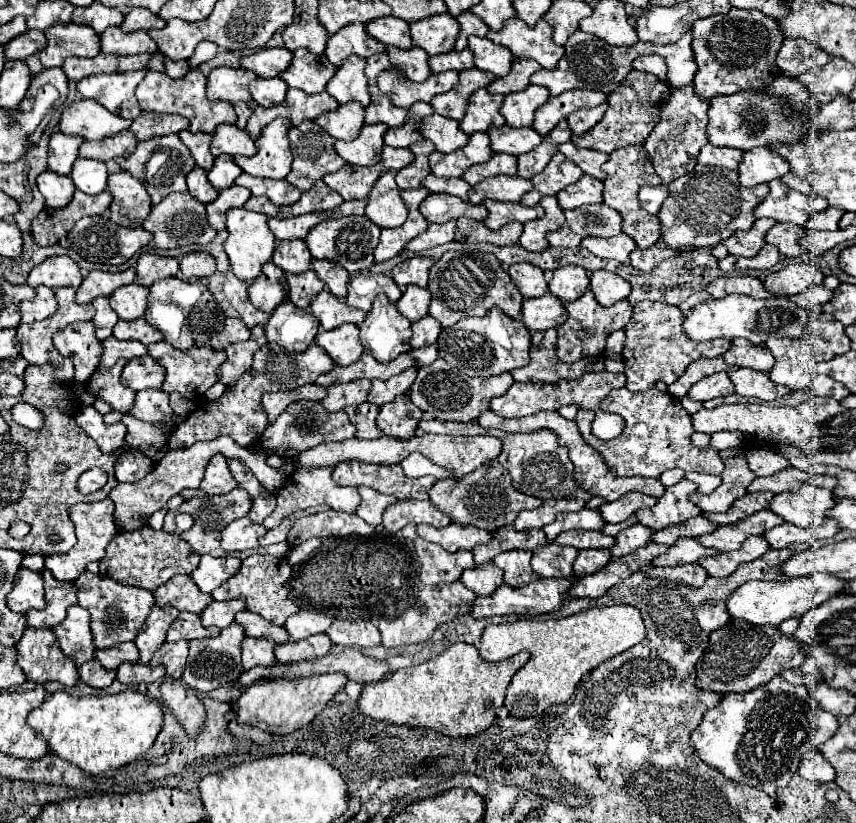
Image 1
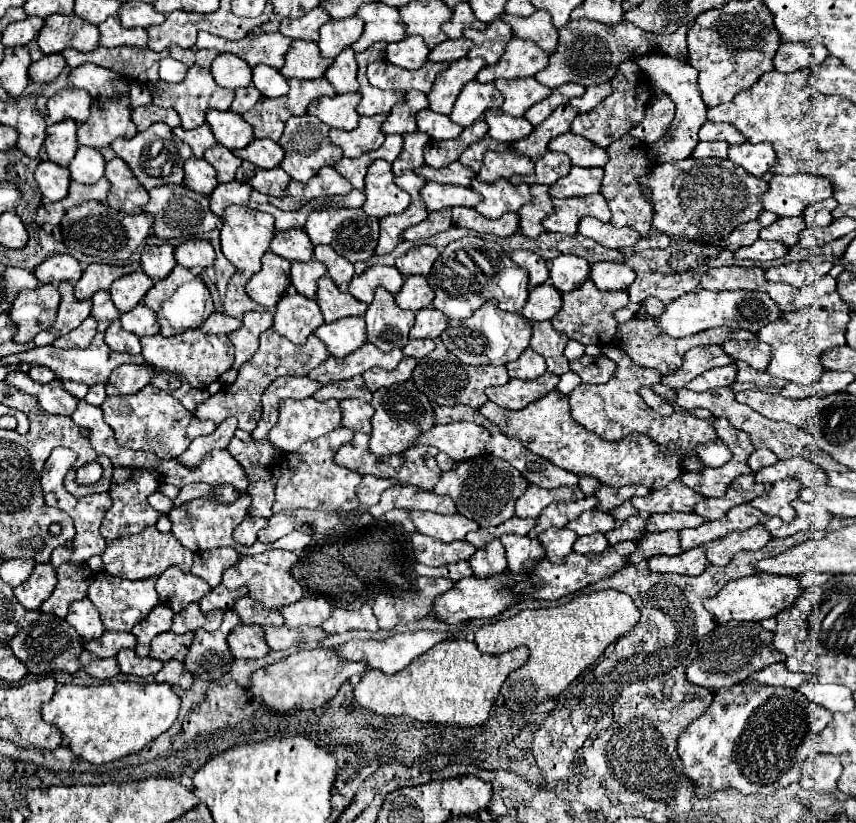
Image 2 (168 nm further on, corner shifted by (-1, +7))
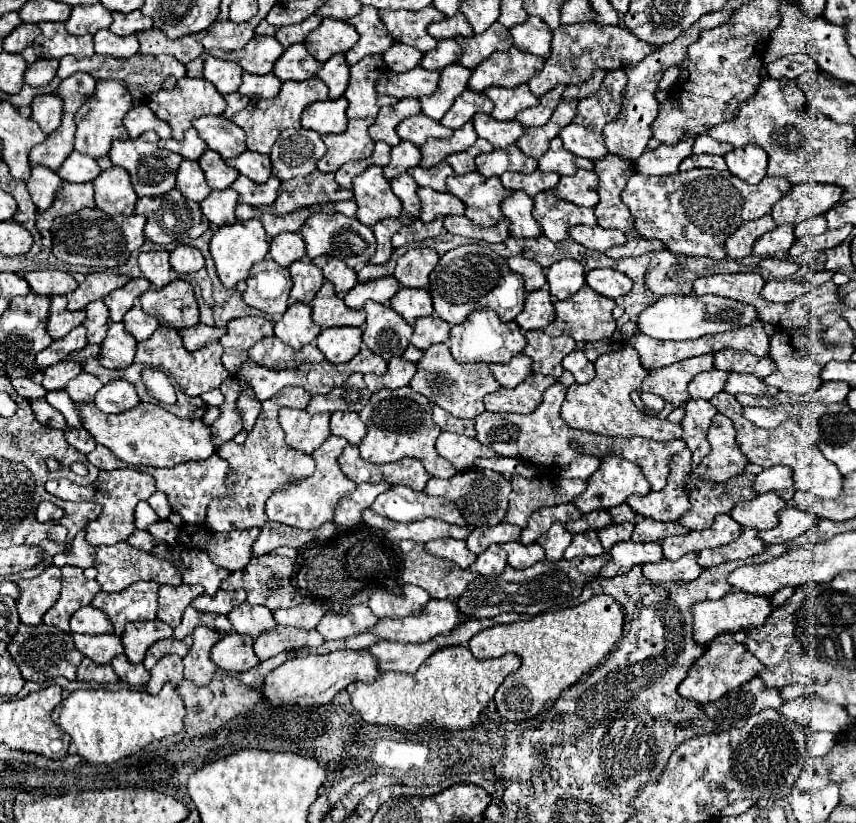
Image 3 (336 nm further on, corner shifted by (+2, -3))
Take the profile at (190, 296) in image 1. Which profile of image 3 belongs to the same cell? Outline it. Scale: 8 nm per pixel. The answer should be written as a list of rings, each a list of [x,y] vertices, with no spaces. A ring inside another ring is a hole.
[[[176,279],[162,289],[148,289],[140,297],[140,307],[148,315],[156,317],[160,325],[172,325],[174,329],[200,323],[200,311],[192,285],[184,279]]]

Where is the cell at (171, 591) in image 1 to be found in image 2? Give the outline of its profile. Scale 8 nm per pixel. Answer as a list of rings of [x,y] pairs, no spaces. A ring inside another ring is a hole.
[[[179,567],[165,569],[157,579],[157,593],[161,603],[169,603],[175,613],[179,613],[189,603],[199,603],[207,591],[211,591],[211,587],[207,587],[203,579],[195,577],[193,573],[183,573]]]

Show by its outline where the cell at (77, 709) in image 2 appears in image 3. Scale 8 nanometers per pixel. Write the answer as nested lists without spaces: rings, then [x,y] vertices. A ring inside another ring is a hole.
[[[164,683],[158,695],[136,689],[80,689],[70,693],[54,709],[52,721],[72,737],[72,751],[90,763],[114,763],[138,753],[148,743],[184,729],[184,701],[172,683]]]

